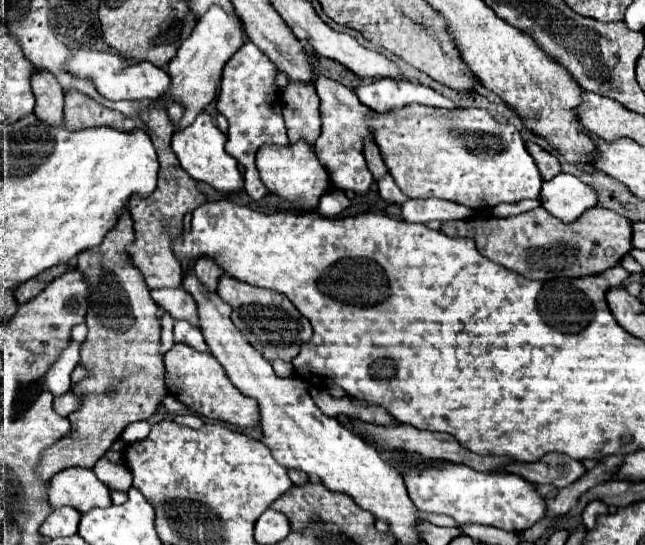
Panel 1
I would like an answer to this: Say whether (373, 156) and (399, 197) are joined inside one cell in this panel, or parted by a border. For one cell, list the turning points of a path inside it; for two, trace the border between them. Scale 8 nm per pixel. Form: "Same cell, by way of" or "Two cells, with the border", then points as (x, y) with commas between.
Two cells, with the border (375, 182), (379, 181), (383, 176), (385, 176), (385, 174), (388, 173)

